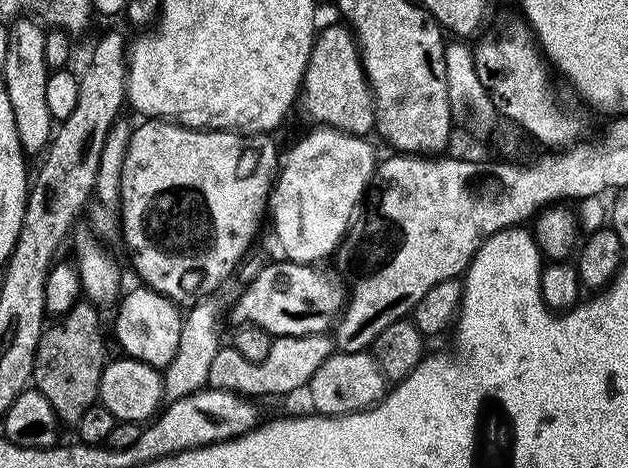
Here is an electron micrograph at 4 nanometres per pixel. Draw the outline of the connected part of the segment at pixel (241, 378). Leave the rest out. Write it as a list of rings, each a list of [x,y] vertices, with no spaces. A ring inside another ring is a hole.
[[[327,333],[274,338],[269,355],[260,362],[250,362],[232,347],[222,347],[210,366],[207,384],[210,388],[240,393],[252,399],[267,397],[270,393],[291,393],[310,383],[313,371],[317,371],[317,367],[321,367],[321,363],[325,363],[336,349],[334,340]]]

